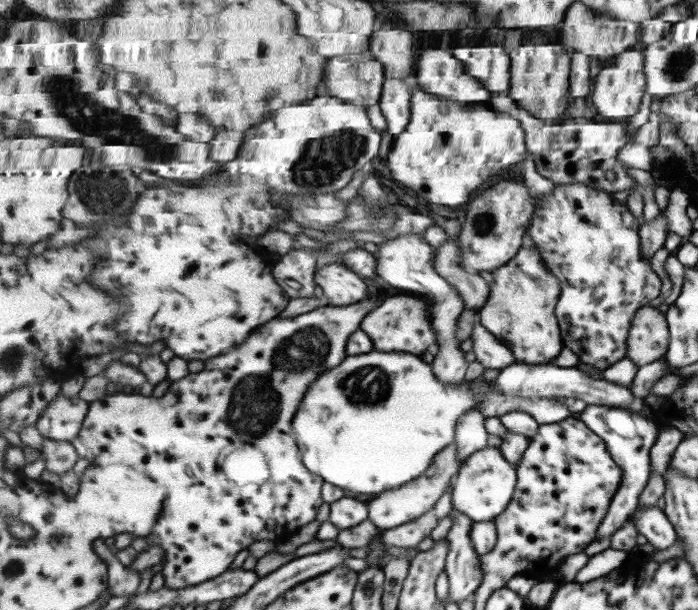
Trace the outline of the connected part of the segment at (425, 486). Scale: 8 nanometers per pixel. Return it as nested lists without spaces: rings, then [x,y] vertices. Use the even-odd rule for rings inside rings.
[[[453,443],[443,449],[437,457],[435,457],[434,464],[423,473],[423,476],[408,482],[400,488],[382,492],[381,495],[372,497],[369,506],[369,521],[371,521],[378,530],[392,530],[398,528],[403,524],[414,522],[417,518],[424,516],[427,512],[433,509],[437,502],[446,494],[447,488],[453,478],[461,470],[461,464],[457,462],[457,446]]]

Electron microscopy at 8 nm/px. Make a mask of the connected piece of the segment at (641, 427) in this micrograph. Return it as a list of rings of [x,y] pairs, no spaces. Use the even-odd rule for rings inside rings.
[[[587,405],[580,412],[579,418],[587,423],[587,426],[605,440],[610,456],[623,468],[623,484],[619,486],[615,494],[610,512],[598,531],[595,539],[617,533],[630,520],[640,504],[640,497],[648,486],[651,475],[651,457],[653,445],[657,442],[660,427],[653,420],[640,416],[631,408],[607,405]]]

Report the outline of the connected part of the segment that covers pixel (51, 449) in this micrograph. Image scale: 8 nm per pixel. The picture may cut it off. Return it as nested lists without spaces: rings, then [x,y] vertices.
[[[44,437],[42,443],[45,456],[45,468],[51,472],[62,475],[71,470],[79,462],[79,454],[71,441],[61,441]]]

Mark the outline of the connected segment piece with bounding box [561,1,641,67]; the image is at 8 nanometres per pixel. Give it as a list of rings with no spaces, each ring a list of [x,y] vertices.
[[[583,1],[574,2],[567,12],[566,20],[561,25],[563,46],[573,53],[583,52],[587,56],[603,60],[603,66],[611,63],[613,57],[629,50],[640,47],[640,24],[630,21],[615,20],[603,13],[592,10]]]

